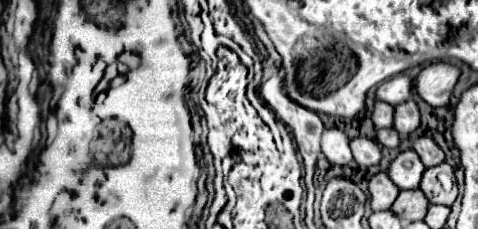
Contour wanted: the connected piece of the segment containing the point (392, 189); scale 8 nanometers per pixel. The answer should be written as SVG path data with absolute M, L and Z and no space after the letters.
M385 171L371 177L369 191L371 191L371 209L373 211L389 209L399 195L399 187L387 177Z

